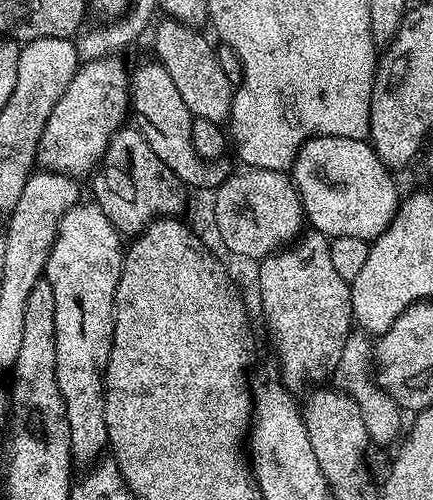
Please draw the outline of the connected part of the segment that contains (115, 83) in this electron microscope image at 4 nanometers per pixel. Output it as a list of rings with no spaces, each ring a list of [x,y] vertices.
[[[119,56],[85,61],[42,128],[36,161],[43,169],[73,176],[91,175],[100,164],[108,141],[130,114],[130,70]]]

